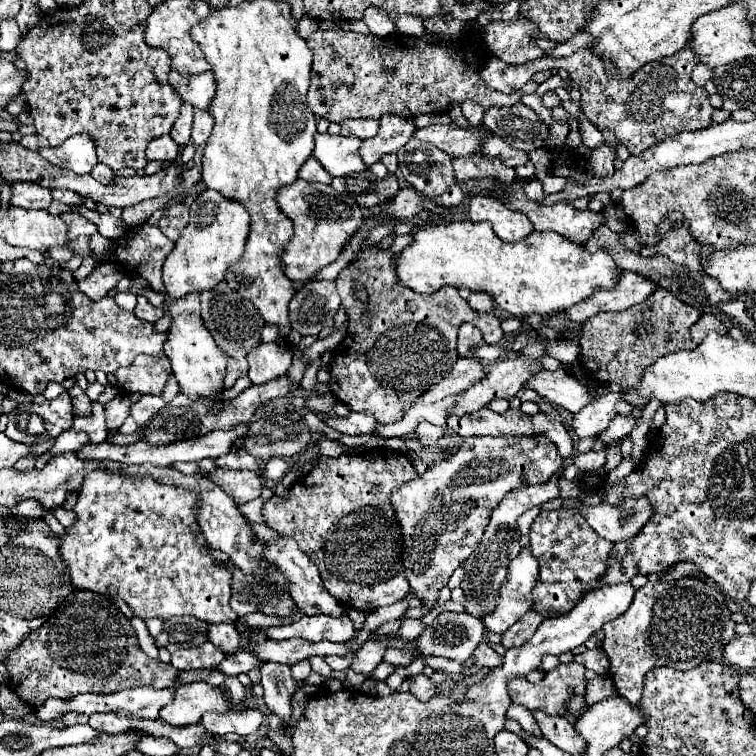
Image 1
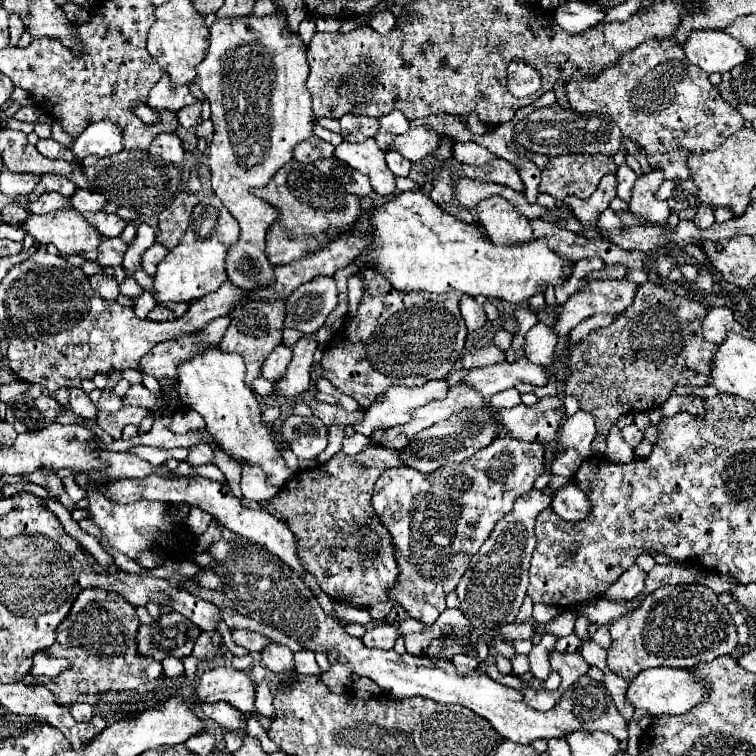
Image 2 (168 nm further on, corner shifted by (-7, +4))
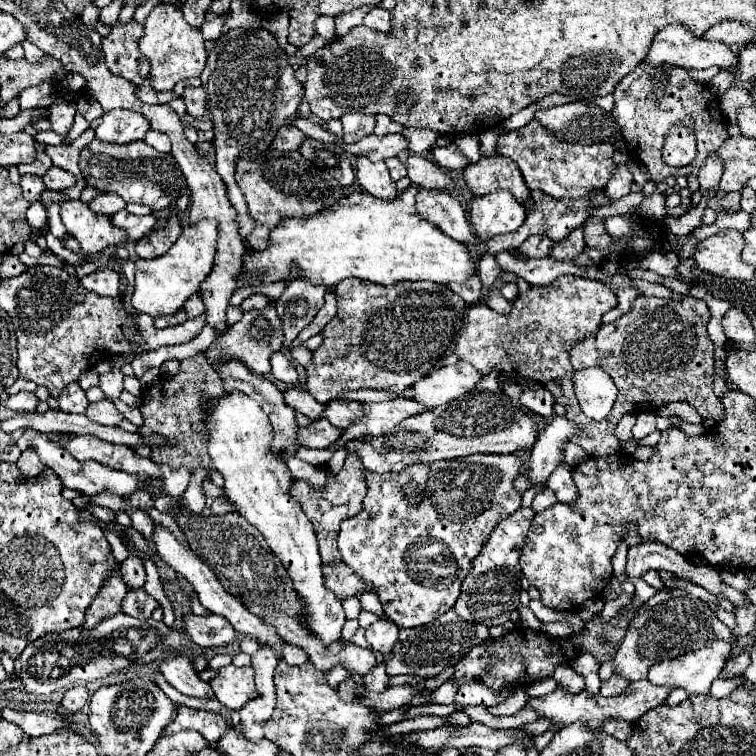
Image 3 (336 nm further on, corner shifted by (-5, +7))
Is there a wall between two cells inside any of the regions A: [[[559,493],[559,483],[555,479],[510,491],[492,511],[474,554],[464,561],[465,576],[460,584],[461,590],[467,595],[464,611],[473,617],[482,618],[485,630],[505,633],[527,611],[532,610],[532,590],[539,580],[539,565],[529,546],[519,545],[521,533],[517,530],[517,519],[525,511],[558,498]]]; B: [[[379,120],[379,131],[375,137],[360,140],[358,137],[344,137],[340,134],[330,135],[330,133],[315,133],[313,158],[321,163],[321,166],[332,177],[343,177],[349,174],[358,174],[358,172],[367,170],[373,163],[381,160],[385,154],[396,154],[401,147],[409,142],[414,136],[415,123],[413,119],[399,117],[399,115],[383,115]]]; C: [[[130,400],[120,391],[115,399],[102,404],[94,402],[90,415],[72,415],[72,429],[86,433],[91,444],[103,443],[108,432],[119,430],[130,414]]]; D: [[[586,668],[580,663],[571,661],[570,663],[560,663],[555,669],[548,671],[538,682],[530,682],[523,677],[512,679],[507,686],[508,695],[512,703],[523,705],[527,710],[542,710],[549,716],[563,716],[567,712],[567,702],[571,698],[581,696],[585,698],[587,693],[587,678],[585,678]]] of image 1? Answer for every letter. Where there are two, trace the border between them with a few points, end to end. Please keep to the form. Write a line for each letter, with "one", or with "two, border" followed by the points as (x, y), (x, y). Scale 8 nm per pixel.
A: two, border (522, 547), (507, 566), (505, 580), (498, 588), (497, 604), (482, 618)
B: two, border (362, 140), (358, 152), (360, 159), (367, 168)
C: two, border (104, 404), (103, 411), (105, 413), (107, 432)
D: one

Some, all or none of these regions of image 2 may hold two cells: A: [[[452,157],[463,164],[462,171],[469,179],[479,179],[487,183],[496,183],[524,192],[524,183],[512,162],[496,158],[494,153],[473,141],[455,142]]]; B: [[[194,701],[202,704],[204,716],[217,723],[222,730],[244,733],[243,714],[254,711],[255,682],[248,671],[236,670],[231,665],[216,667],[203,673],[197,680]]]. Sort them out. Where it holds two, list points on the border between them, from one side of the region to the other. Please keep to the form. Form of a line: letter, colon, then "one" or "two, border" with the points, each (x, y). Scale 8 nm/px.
A: two, border (495, 158), (492, 158), (484, 166), (463, 164)
B: two, border (202, 704), (204, 702), (221, 700), (234, 706), (242, 714)

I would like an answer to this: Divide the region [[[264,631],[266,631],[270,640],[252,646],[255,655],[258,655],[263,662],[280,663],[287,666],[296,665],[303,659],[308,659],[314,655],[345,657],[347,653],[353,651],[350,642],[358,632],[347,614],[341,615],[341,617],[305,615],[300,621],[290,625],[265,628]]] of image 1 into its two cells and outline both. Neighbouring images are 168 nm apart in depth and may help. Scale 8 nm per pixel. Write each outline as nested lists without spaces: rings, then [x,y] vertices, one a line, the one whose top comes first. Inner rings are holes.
[[[347,614],[341,617],[330,615],[304,616],[300,621],[290,625],[270,627],[264,629],[268,637],[274,640],[287,640],[289,638],[302,638],[308,641],[321,641],[326,639],[331,642],[351,642],[358,630]]]
[[[270,638],[269,641],[252,646],[252,650],[263,662],[280,663],[287,666],[296,665],[303,659],[314,655],[345,657],[347,653],[353,651],[349,641],[336,643],[323,639],[313,642],[302,638],[287,640]]]

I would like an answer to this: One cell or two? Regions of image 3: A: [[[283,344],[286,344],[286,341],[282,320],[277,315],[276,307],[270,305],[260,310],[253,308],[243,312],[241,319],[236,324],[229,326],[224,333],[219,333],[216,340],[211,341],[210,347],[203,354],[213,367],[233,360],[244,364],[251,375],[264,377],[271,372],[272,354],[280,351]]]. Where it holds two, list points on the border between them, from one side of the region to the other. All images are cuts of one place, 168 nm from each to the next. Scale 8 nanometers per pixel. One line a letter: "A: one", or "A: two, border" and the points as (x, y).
A: one

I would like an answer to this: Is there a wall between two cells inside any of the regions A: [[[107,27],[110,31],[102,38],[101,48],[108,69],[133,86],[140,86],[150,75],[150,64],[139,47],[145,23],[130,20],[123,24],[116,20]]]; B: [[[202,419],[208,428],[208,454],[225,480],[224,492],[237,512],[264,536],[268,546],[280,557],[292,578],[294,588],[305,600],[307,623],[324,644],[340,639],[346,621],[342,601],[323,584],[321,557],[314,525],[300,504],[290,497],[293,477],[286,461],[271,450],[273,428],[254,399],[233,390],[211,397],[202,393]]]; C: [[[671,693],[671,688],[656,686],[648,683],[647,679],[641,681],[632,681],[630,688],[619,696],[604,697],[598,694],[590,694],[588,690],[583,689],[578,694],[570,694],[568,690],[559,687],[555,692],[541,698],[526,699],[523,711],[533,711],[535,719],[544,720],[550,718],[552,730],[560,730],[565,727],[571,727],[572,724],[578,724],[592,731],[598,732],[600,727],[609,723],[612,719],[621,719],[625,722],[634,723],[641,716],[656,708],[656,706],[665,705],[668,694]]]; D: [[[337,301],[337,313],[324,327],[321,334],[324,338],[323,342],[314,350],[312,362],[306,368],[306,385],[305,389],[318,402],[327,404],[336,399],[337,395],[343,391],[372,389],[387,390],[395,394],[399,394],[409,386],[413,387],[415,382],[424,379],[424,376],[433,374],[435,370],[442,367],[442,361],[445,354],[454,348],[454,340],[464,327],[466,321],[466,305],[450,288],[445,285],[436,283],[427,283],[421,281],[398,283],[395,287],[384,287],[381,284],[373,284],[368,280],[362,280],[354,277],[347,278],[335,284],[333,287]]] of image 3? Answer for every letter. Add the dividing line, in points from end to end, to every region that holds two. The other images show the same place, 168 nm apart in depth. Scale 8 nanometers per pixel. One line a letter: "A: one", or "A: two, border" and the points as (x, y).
A: one
B: one
C: one
D: one

